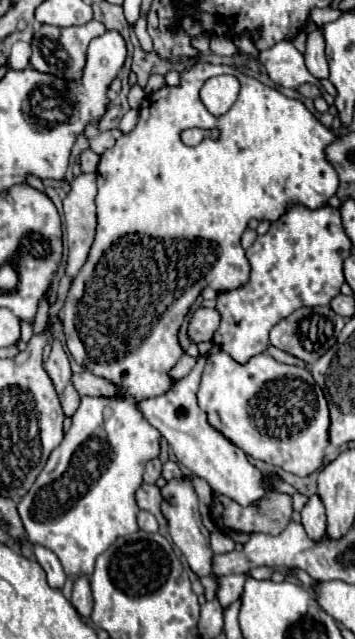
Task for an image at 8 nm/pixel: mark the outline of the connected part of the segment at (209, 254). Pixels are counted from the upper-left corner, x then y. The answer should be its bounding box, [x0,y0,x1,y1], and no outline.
[17,62,339,578]

